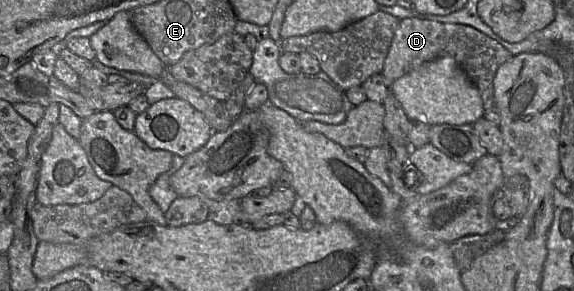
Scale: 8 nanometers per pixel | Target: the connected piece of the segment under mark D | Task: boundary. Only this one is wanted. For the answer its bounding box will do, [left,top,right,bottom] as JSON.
[381,17,513,110]

